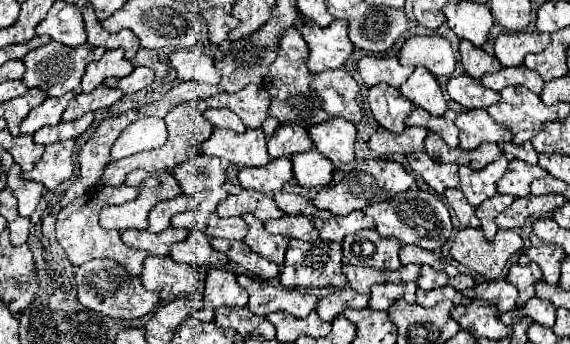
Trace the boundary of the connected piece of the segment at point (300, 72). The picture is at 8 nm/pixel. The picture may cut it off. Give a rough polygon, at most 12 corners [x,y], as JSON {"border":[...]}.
{"border":[[286,30],[264,86],[268,114],[310,128],[356,124],[356,80],[344,68],[312,74],[308,46]]}

